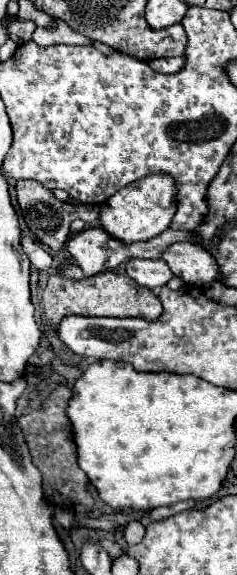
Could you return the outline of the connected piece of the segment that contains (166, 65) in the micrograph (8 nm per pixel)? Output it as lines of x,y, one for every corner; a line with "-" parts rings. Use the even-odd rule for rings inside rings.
184,56
180,58
156,58
150,62
150,68
152,70
160,70
162,74
172,74
172,72
178,72
180,68
184,68

